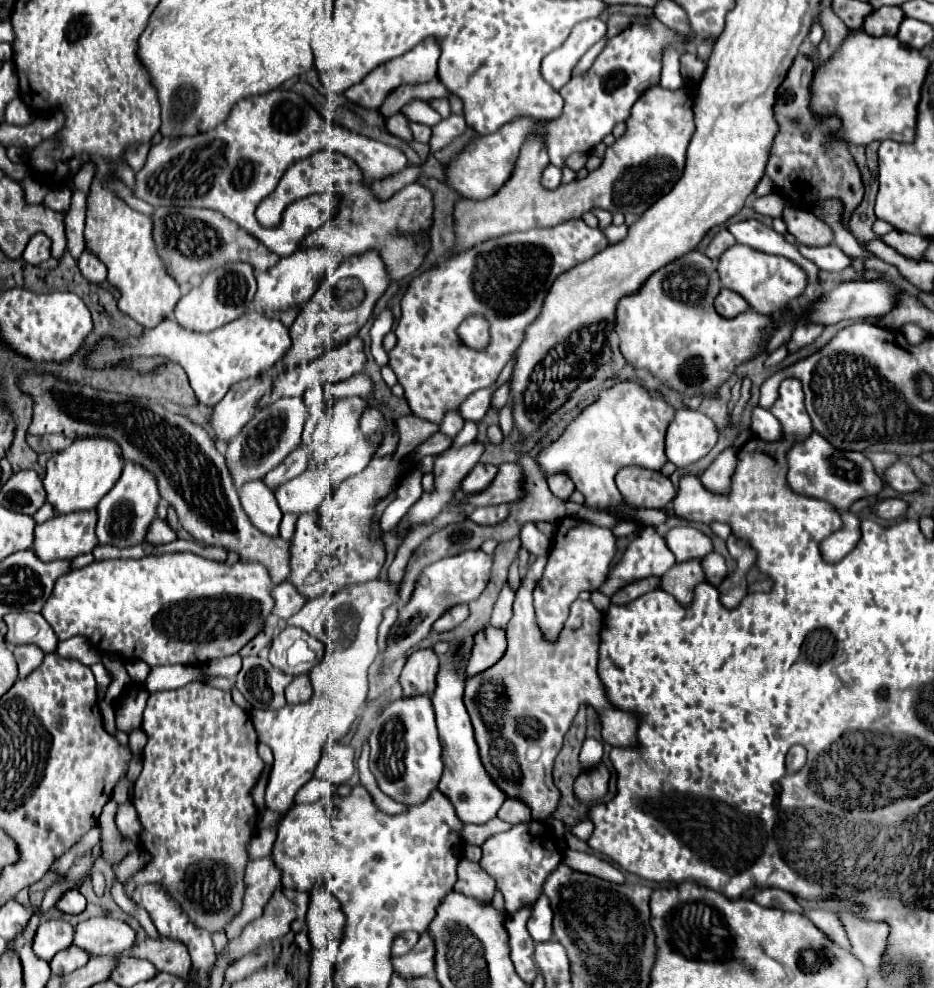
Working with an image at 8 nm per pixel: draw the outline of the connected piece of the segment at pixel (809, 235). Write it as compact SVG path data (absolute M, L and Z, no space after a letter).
M786 205L782 211L782 219L788 225L788 231L802 245L814 247L814 245L828 245L834 241L832 229L818 217L812 217L812 213L806 209L796 209L792 205Z

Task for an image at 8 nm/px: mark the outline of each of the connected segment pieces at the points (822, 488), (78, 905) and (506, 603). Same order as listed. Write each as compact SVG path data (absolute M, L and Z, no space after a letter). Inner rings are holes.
M816 431L802 441L794 441L786 453L788 459L788 485L794 493L816 497L832 503L836 509L848 509L854 501L864 497L878 497L884 481L876 475L874 465L864 453L838 451Z
M72 889L72 891L68 891L68 893L58 901L56 907L62 909L64 913L76 915L76 913L82 913L82 911L84 911L86 899L84 899L84 895L82 895L78 889Z
M506 585L502 591L500 591L500 597L498 601L494 603L494 609L492 609L492 619L490 619L490 625L492 627L498 627L498 629L504 629L512 617L512 601L514 601L514 593L512 589Z

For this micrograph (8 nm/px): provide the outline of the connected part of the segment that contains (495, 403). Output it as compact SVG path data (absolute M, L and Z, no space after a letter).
M506 383L504 387L498 387L498 389L492 393L492 403L490 403L490 407L500 411L500 409L508 403L508 399L510 399L510 389L508 389L508 383Z

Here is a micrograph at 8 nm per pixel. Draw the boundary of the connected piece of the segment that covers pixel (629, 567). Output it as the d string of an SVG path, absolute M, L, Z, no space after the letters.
M638 521L638 535L634 541L630 541L630 545L626 547L622 559L616 563L616 567L608 573L606 581L598 587L600 593L604 593L606 597L612 597L618 589L626 587L628 583L634 583L638 579L646 579L646 577L662 577L672 565L674 565L674 555L672 551L668 549L666 541L662 535L656 533L654 525L646 525L642 521Z

